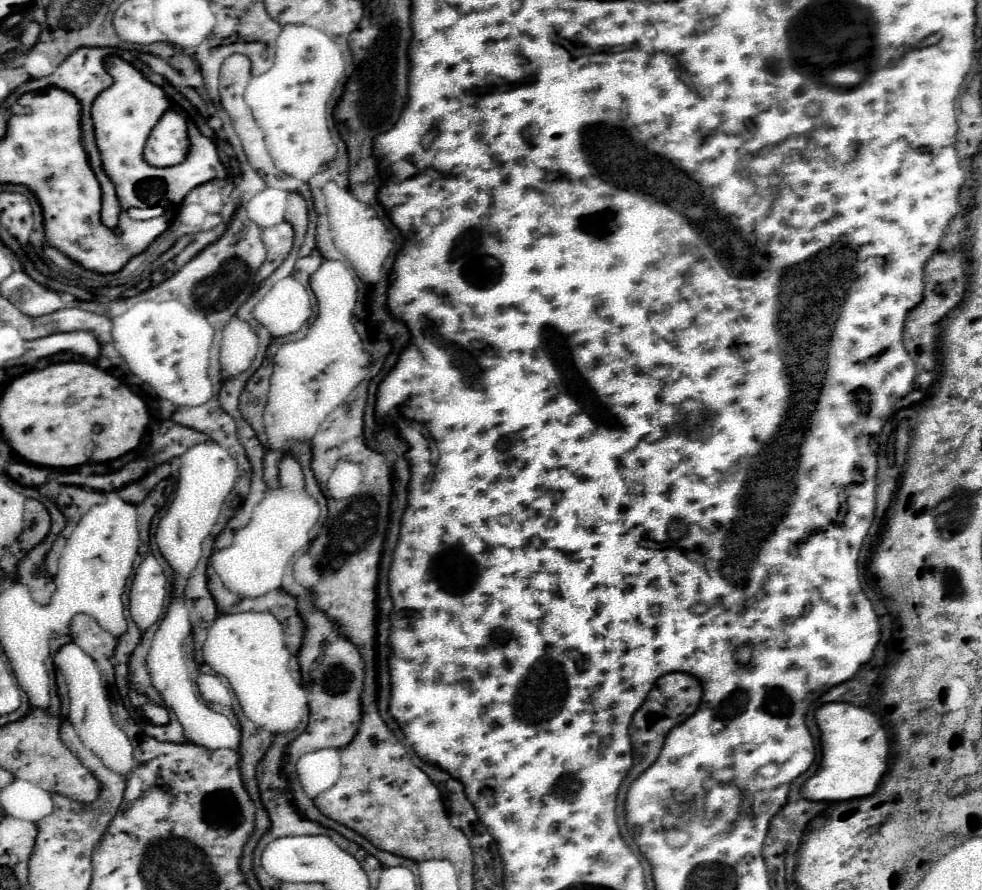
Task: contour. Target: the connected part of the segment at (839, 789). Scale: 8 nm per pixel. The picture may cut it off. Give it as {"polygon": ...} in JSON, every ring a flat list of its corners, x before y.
{"polygon":[[826,703,814,717,822,731,822,761,818,771,804,783,802,797,810,801,846,801,872,795,888,767,888,739,880,721,868,709,852,703]]}

